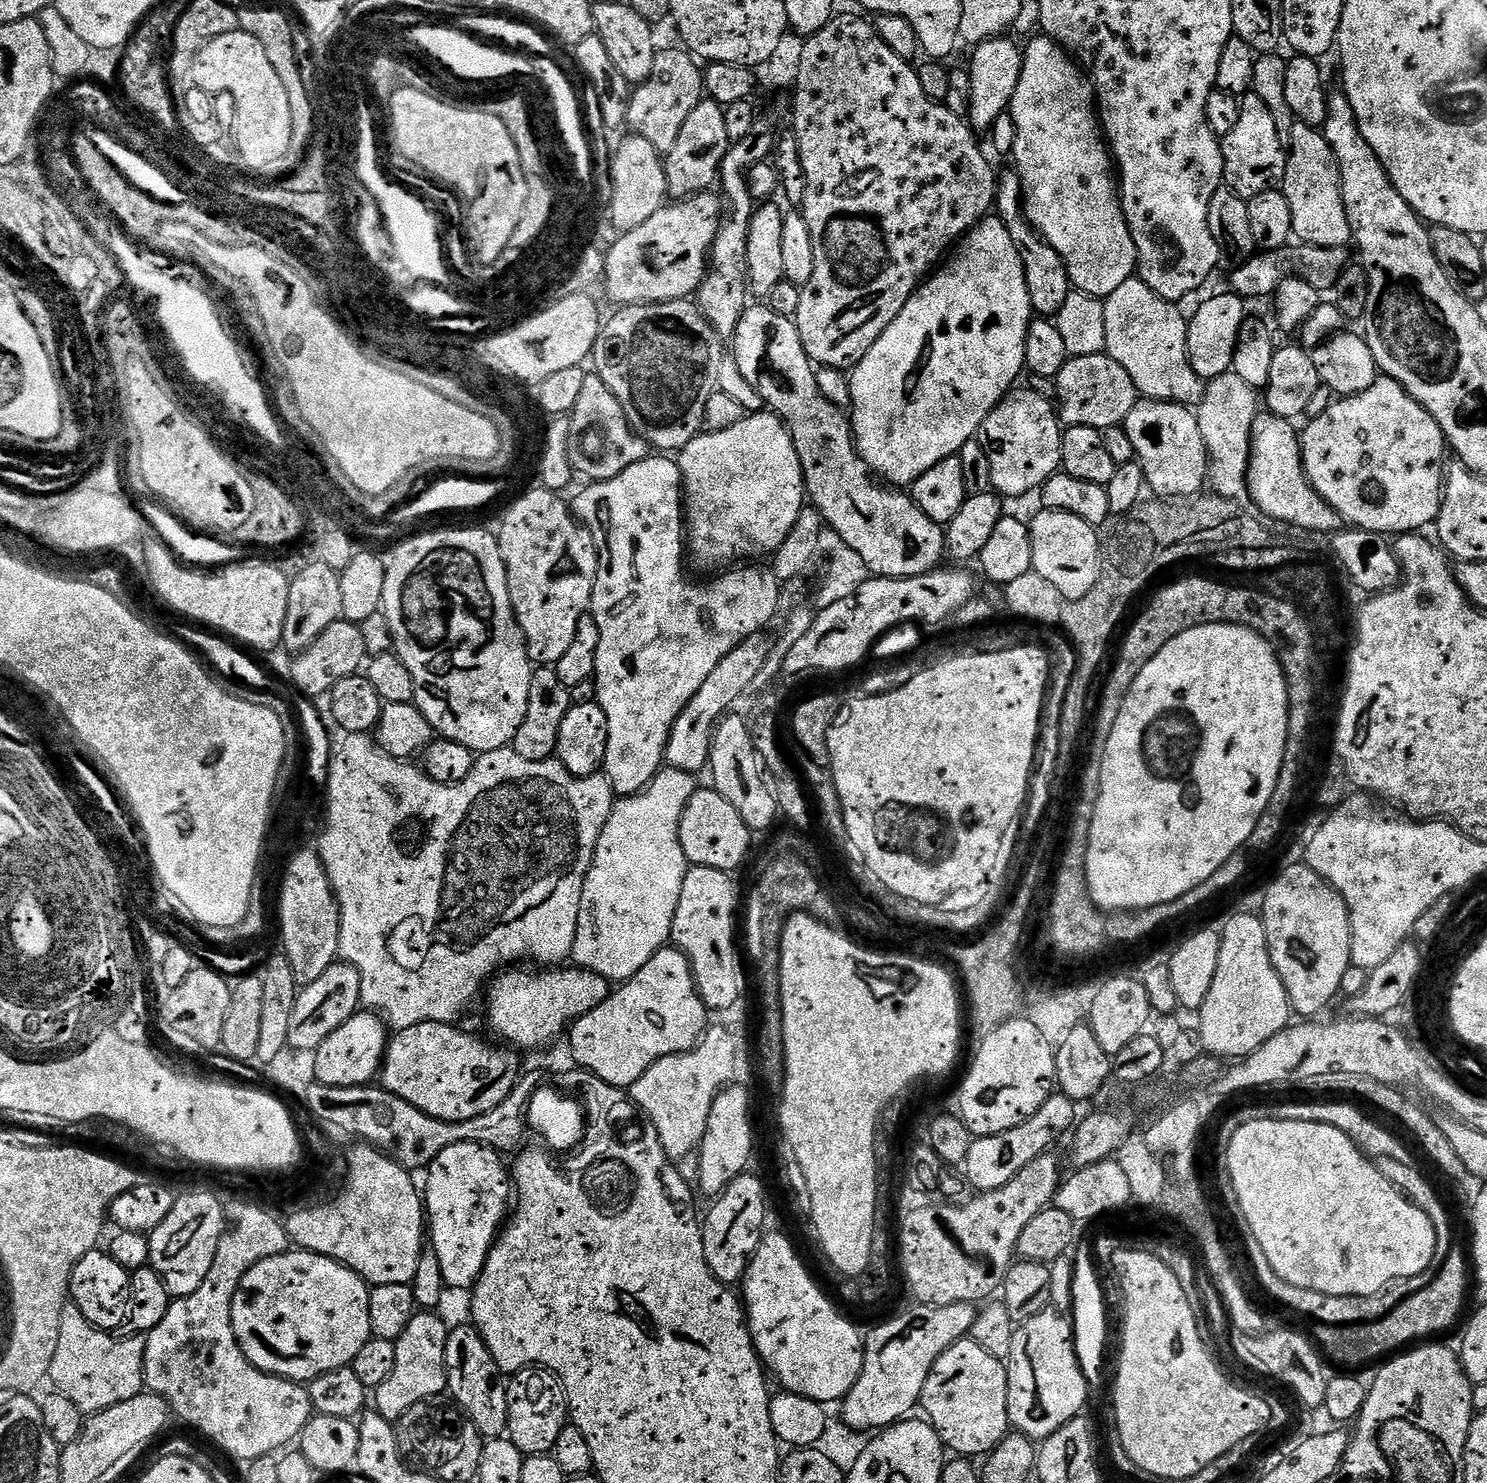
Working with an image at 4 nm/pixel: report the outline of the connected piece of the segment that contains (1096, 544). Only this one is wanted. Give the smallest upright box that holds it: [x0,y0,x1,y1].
[1030,508,1102,600]

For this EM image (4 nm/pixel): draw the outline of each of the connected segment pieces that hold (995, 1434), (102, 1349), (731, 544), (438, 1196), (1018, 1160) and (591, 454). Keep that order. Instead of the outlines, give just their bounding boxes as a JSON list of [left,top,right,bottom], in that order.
[[919,1338,1010,1458],[50,1302,144,1414],[678,410,806,570],[422,1142,514,1290],[962,1094,1077,1193],[568,374,650,481]]

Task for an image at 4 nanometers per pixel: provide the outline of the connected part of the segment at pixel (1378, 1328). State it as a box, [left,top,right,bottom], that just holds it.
[1315,1246,1470,1370]

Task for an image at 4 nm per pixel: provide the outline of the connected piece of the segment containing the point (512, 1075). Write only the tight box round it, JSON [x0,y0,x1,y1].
[382,1022,522,1124]

